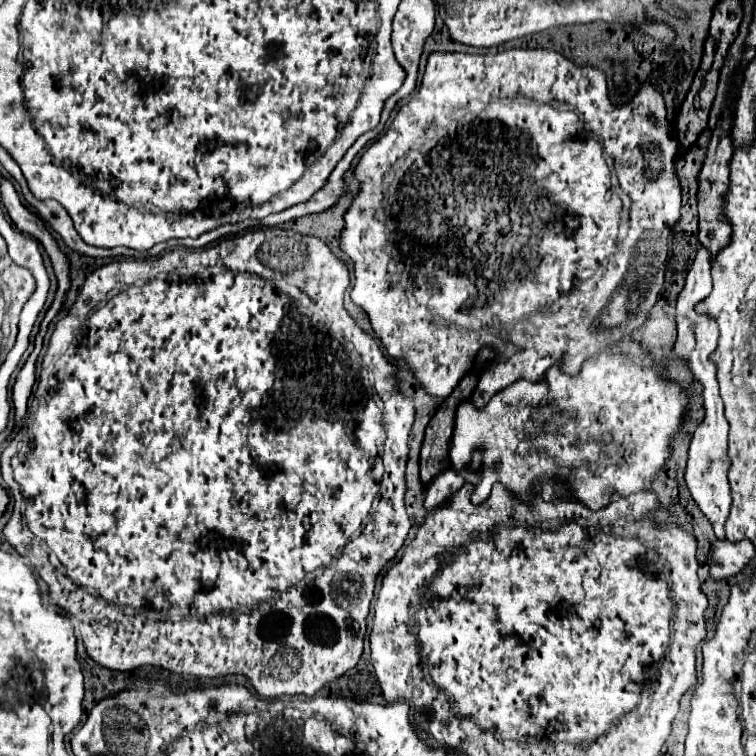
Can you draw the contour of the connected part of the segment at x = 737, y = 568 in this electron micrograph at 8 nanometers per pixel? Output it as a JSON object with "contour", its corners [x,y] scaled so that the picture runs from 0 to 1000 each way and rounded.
{"contour":[[[948,714],[938,733],[938,762],[943,767],[962,767],[975,762],[999,735],[999,722],[991,714],[964,717]]]}

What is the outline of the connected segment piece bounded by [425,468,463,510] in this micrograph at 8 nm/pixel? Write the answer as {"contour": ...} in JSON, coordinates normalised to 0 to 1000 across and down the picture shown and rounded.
{"contour":[[[589,622],[583,624],[565,646],[565,659],[562,659],[562,672],[575,675],[583,672],[607,646],[612,643],[612,632],[602,622]]]}

